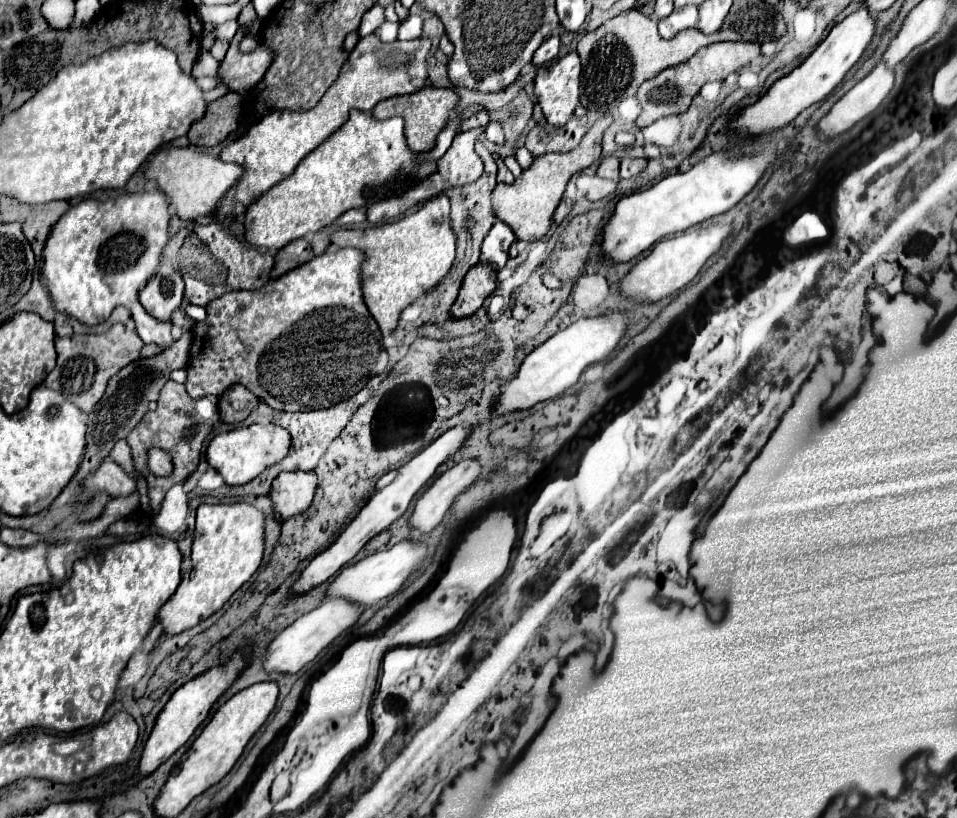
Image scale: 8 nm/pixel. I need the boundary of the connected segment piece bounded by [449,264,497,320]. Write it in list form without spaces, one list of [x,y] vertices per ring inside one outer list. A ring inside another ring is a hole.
[[[477,264],[463,280],[463,288],[459,290],[459,298],[455,300],[455,306],[451,308],[451,316],[455,320],[473,316],[483,300],[497,288],[495,284],[495,272],[491,268],[483,268],[483,264]]]

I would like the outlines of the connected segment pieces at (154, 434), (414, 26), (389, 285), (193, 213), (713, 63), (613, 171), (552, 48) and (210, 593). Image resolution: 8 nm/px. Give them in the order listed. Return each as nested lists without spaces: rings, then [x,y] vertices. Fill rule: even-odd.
[[[169,380],[163,386],[163,392],[159,396],[157,410],[147,412],[143,416],[141,424],[135,426],[135,430],[127,436],[127,442],[129,442],[131,450],[147,450],[151,446],[161,446],[163,450],[171,452],[171,456],[173,456],[175,470],[173,470],[171,476],[167,476],[167,478],[149,476],[149,498],[151,498],[151,510],[155,514],[161,508],[161,502],[163,502],[165,492],[173,484],[185,480],[197,468],[203,442],[205,442],[207,434],[213,430],[213,426],[217,422],[219,422],[219,412],[217,412],[217,398],[215,396],[207,396],[207,398],[201,398],[201,400],[193,400],[187,394],[185,384],[179,384],[179,382]]]
[[[409,16],[405,22],[401,22],[399,28],[399,40],[415,40],[423,32],[423,18],[421,16]]]
[[[445,194],[435,196],[435,200],[429,200],[419,212],[393,222],[393,224],[381,224],[367,230],[337,230],[331,234],[333,246],[355,246],[361,248],[367,256],[363,262],[363,296],[367,300],[367,308],[371,308],[371,314],[375,316],[381,334],[389,336],[399,322],[401,312],[413,304],[419,296],[425,296],[431,288],[435,288],[451,270],[455,260],[455,234],[449,226],[449,198]]]
[[[163,148],[159,150],[147,166],[145,176],[155,180],[159,188],[169,196],[181,220],[197,220],[201,216],[213,216],[221,198],[239,182],[243,176],[243,166],[227,164],[211,154],[197,152],[195,148]]]
[[[717,42],[707,48],[701,48],[691,60],[663,70],[659,76],[655,76],[655,80],[647,80],[637,92],[637,98],[643,108],[641,116],[637,118],[637,126],[645,128],[663,116],[685,112],[691,100],[699,94],[703,84],[713,80],[719,80],[719,82],[725,80],[729,74],[741,70],[759,54],[761,54],[761,48],[755,42]]]
[[[611,156],[611,158],[603,158],[599,168],[597,168],[597,176],[601,178],[609,178],[609,180],[619,180],[619,158]]]
[[[553,32],[553,34],[539,46],[539,52],[535,52],[533,64],[547,64],[547,62],[551,62],[551,60],[559,54],[559,46],[561,46],[559,34]]]
[[[249,502],[237,504],[201,504],[197,508],[197,528],[191,550],[193,570],[189,576],[183,576],[179,588],[171,596],[171,600],[159,610],[159,622],[165,628],[165,634],[179,634],[187,628],[197,626],[207,620],[211,614],[223,608],[223,604],[237,592],[259,568],[265,552],[265,514]]]

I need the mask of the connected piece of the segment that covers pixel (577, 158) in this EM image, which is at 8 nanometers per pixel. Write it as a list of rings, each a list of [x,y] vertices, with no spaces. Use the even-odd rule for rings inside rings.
[[[611,116],[599,118],[589,128],[589,132],[583,136],[581,144],[577,148],[573,148],[571,152],[539,156],[539,158],[535,158],[535,162],[529,170],[523,170],[523,174],[519,178],[515,178],[513,184],[497,184],[495,186],[495,192],[493,192],[495,214],[499,220],[503,220],[505,224],[511,226],[517,240],[533,242],[533,240],[543,238],[549,232],[553,214],[561,202],[567,182],[571,180],[573,174],[581,172],[583,168],[589,168],[593,162],[597,162],[601,158],[601,138],[609,126],[611,126]]]

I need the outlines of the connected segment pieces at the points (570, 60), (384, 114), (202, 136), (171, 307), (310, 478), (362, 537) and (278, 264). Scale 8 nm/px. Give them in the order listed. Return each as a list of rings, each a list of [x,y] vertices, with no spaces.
[[[569,52],[553,66],[537,72],[535,94],[549,124],[563,126],[573,116],[579,104],[579,74],[581,64],[577,52]]]
[[[423,88],[423,92],[417,92],[415,96],[399,96],[391,100],[383,100],[373,108],[373,116],[377,120],[387,120],[391,116],[403,116],[405,120],[405,138],[413,152],[429,152],[435,146],[435,140],[439,132],[447,126],[451,112],[457,108],[459,96],[453,90],[447,88]]]
[[[229,92],[223,98],[209,102],[207,114],[191,126],[187,138],[193,146],[215,146],[223,142],[229,132],[239,128],[241,116],[243,98],[235,92]]]
[[[163,260],[159,272],[139,292],[139,302],[153,318],[165,322],[181,306],[181,300],[183,278],[175,268],[171,268],[171,264],[167,264],[167,260]]]
[[[281,472],[271,488],[271,500],[277,520],[303,514],[317,492],[319,476],[315,472]]]
[[[459,424],[459,426],[453,426],[449,428],[443,436],[439,436],[433,444],[429,444],[423,452],[419,452],[415,458],[411,458],[405,466],[397,468],[397,470],[391,470],[387,472],[383,478],[379,478],[377,486],[375,486],[375,492],[371,494],[369,502],[363,506],[363,510],[359,512],[359,516],[343,530],[343,534],[327,548],[323,550],[321,554],[317,554],[309,566],[303,570],[301,578],[297,580],[293,592],[295,594],[301,594],[301,592],[307,592],[311,590],[313,586],[325,582],[329,576],[333,576],[343,564],[347,564],[373,536],[377,536],[379,532],[383,532],[385,528],[389,528],[391,522],[395,522],[399,516],[405,514],[405,510],[409,508],[411,500],[415,498],[415,494],[433,478],[433,474],[437,472],[437,468],[447,462],[451,456],[455,456],[455,452],[461,450],[461,446],[465,444],[465,440],[471,436],[473,432],[473,426],[467,426],[467,424]]]
[[[299,238],[299,240],[287,244],[285,248],[279,250],[279,254],[275,258],[275,268],[271,272],[271,278],[281,278],[283,274],[295,270],[297,266],[309,262],[311,256],[313,256],[311,244],[305,238]]]

